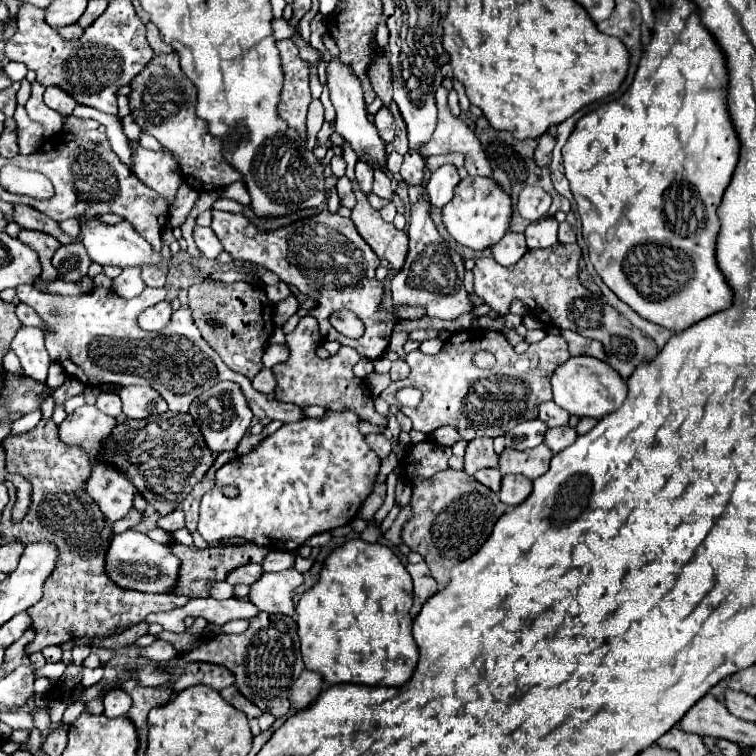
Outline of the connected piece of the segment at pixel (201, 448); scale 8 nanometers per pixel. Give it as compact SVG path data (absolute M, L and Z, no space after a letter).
M171 410L145 420L125 420L115 426L105 442L105 460L121 468L135 484L137 492L141 492L161 516L181 506L181 500L197 482L201 482L217 456L219 454L213 454L213 450L205 446L201 432L195 438L195 422L191 414L173 414Z

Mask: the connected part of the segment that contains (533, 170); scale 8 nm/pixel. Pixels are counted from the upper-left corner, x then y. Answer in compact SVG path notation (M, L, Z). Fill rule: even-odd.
M485 116L477 118L477 122L475 122L475 134L477 134L477 138L481 140L481 146L483 146L487 158L489 158L489 162L491 162L493 180L495 180L505 192L509 192L511 198L517 198L519 192L521 192L525 186L537 184L537 186L541 186L547 194L551 194L551 198L553 198L553 208L549 210L549 216L555 214L557 210L569 212L569 202L555 192L555 188L553 188L553 184L551 184L551 178L549 178L549 170L537 166L535 158L533 158L533 150L535 150L535 146L537 146L537 142L535 142L533 138L517 140L517 138L513 138L513 134L509 134L509 132L505 132L505 130L493 130L493 126L489 126L489 122L487 122Z

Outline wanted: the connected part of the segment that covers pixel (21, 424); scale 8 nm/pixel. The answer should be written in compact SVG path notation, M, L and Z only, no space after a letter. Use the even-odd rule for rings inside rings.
M35 410L29 414L19 418L12 423L12 428L5 440L8 440L14 436L25 433L33 429L42 418L41 410Z

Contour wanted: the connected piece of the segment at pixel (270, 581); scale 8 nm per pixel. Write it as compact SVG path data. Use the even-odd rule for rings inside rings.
M287 568L273 574L261 574L251 586L249 600L263 612L269 614L295 614L291 592L303 582L303 576L295 568Z

